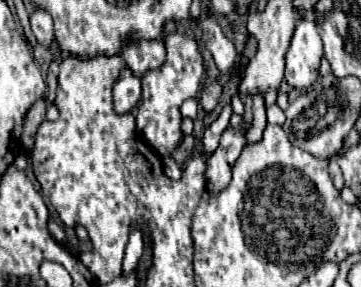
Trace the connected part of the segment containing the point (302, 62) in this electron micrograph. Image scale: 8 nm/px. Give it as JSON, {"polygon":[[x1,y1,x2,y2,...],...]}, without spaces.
{"polygon":[[302,18,296,24,288,54,286,54,286,82,292,88,310,88,318,80,322,60,322,39,319,25]]}

